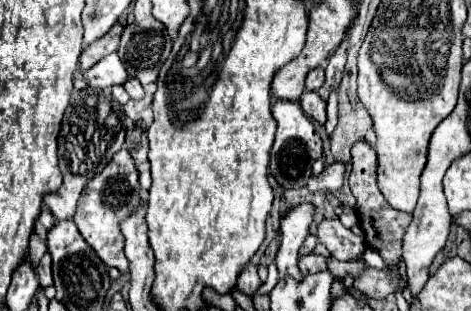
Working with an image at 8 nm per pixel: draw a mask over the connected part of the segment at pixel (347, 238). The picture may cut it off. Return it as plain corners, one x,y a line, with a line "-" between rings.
322,219
316,237
338,261
354,261
364,253
364,237
354,235
338,219

